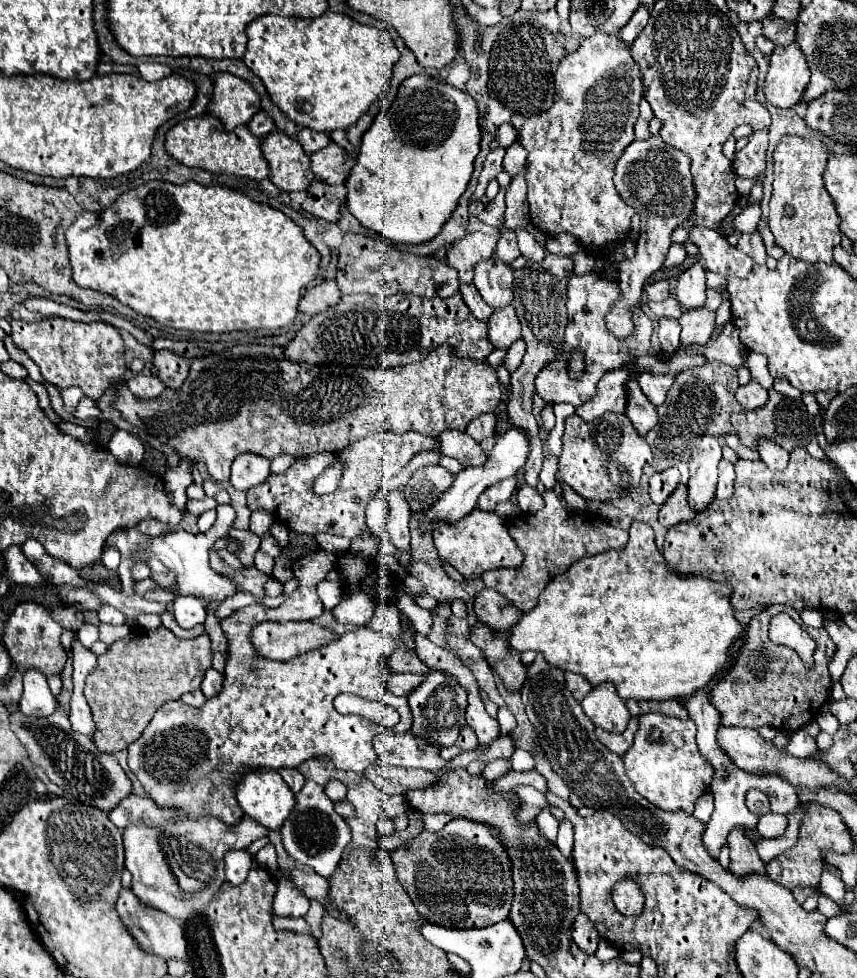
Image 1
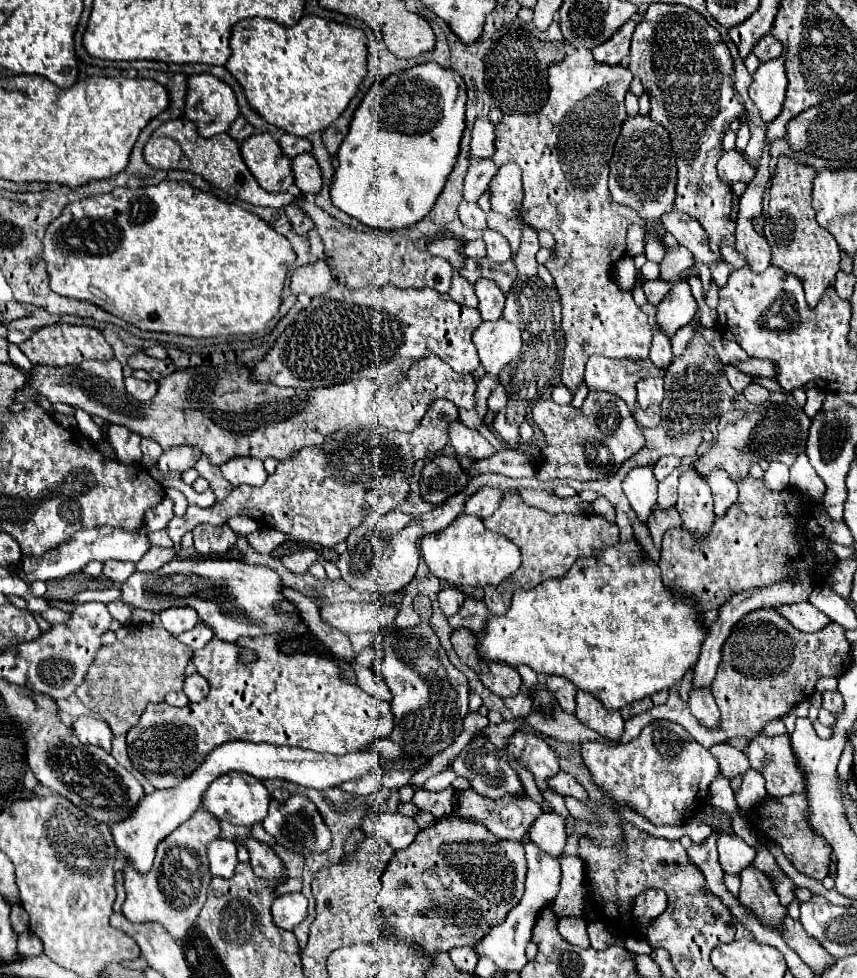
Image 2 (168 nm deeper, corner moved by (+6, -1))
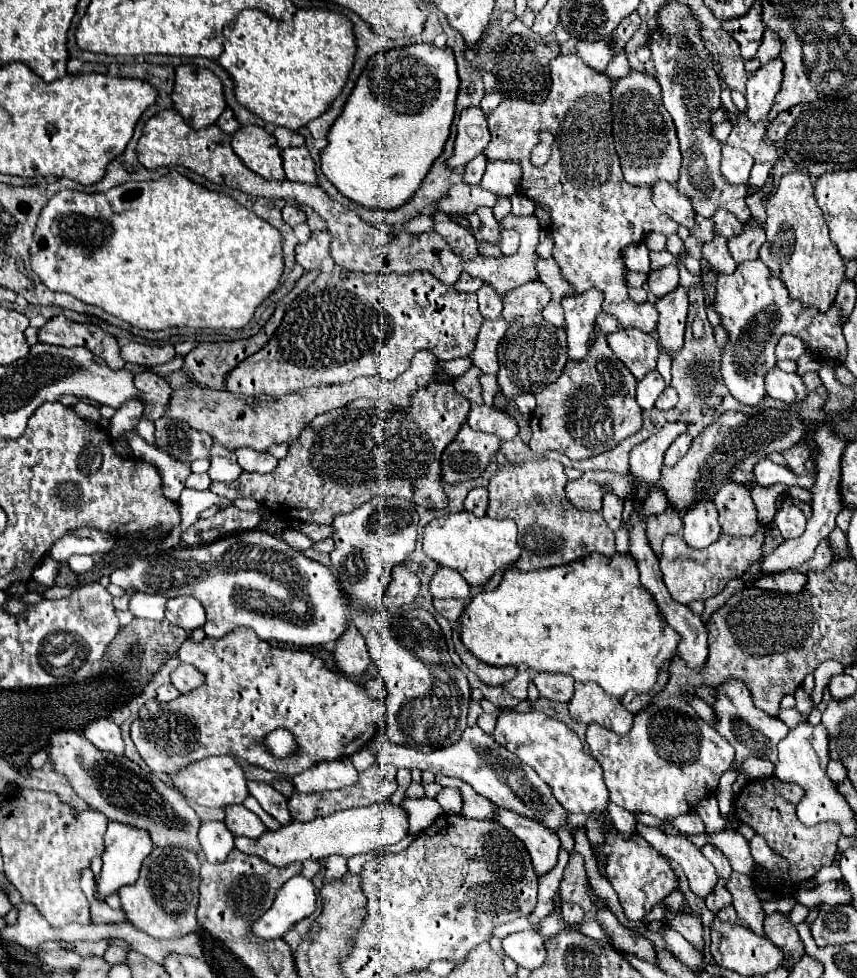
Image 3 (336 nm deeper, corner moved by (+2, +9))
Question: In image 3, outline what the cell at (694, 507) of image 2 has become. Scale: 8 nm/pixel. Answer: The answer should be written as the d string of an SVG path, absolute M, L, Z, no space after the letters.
M711 500L697 502L687 514L683 516L683 540L687 546L701 550L713 544L719 538L719 524L717 524L717 510Z

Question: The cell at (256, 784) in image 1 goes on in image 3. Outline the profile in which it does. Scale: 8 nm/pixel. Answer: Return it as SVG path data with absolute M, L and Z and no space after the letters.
M209 756L203 760L191 762L171 772L171 782L187 800L193 800L201 806L223 808L229 804L243 804L243 800L249 796L247 784L245 784L247 778L233 756Z

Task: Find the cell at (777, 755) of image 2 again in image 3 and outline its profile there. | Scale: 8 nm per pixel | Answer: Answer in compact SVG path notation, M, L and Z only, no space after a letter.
M727 680L723 686L715 688L715 702L713 702L713 714L715 714L715 730L731 744L735 746L735 764L739 766L749 756L761 756L771 762L775 762L777 744L783 736L787 736L789 728L785 722L781 722L777 716L763 714L757 706L753 706L751 692L747 690L743 680Z

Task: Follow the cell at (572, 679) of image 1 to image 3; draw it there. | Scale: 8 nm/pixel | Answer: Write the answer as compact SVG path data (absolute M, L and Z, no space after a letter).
M533 674L533 684L539 694L551 702L569 702L575 680L565 674Z

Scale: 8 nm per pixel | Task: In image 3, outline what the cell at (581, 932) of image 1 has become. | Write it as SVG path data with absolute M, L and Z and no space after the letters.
M565 902L563 908L561 908L561 918L563 918L565 922L569 922L569 924L575 924L575 922L579 922L579 920L583 918L583 910L581 910L577 904Z

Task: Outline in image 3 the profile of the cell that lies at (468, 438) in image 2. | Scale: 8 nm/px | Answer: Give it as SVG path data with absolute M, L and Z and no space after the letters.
M485 402L483 404L471 404L467 422L473 430L495 434L501 440L511 440L519 432L517 422L507 412L503 412L495 406L487 406Z

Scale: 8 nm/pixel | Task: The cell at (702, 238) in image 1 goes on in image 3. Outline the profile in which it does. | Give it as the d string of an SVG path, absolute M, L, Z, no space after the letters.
M655 182L655 186L651 186L651 192L653 192L653 204L661 212L671 216L677 224L683 224L685 228L693 226L695 210L693 210L689 198L679 194L673 184L669 184L669 182Z

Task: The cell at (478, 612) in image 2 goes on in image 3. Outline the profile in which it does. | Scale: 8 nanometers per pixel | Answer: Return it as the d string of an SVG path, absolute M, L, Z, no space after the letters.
M439 598L433 600L433 608L443 618L447 618L449 622L457 622L459 620L459 614L461 614L465 604L467 604L467 600L439 600Z

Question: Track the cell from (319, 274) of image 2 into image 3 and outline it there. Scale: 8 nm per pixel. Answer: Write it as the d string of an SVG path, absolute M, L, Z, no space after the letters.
M311 232L309 240L299 244L295 248L295 260L305 270L315 270L321 266L321 262L329 256L331 248L331 234L329 232Z

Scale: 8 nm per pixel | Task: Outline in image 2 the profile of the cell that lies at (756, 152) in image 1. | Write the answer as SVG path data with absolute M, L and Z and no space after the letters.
M739 150L723 152L717 164L719 178L733 184L733 182L749 182L755 176L755 168L747 162L747 156Z

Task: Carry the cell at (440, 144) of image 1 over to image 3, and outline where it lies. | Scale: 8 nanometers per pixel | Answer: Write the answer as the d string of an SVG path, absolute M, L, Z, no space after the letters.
M421 42L377 52L363 68L343 112L327 132L329 142L321 152L321 172L345 198L365 208L395 210L403 206L423 182L433 160L443 152L455 116L457 90L457 64L449 46L437 48Z

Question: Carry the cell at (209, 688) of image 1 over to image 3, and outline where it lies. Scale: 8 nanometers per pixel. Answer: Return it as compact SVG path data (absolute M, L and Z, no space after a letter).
M179 664L173 672L171 672L171 684L181 692L189 692L197 686L203 684L203 674L195 668L195 666L189 666L189 664Z

